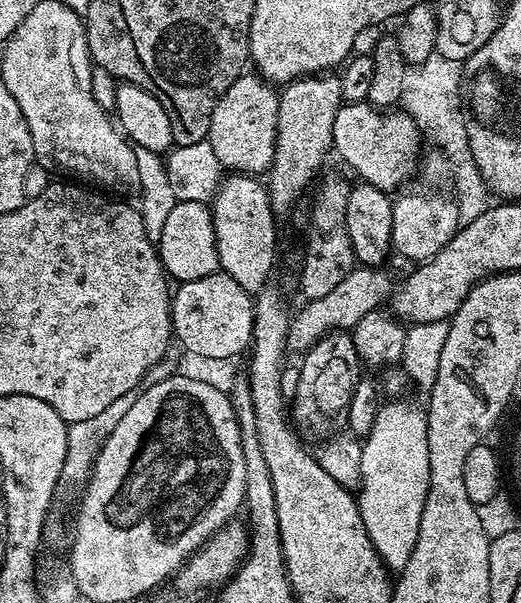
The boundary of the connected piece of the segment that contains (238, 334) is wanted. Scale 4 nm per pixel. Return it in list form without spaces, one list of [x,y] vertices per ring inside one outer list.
[[[217,270],[204,278],[181,283],[172,292],[172,330],[178,344],[180,340],[183,351],[194,351],[204,357],[240,358],[249,351],[252,342],[255,309],[253,293],[242,290],[242,286],[238,286],[230,274]]]

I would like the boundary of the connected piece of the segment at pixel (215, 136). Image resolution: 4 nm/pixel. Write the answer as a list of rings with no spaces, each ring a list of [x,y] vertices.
[[[256,74],[238,77],[230,86],[230,90],[222,94],[218,106],[214,106],[210,114],[207,139],[221,169],[232,174],[267,173],[276,153],[279,101],[277,89]]]

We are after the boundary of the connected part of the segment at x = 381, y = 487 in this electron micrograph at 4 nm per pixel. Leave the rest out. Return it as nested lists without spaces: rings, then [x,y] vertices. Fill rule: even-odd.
[[[392,398],[381,403],[374,418],[373,428],[362,440],[362,478],[358,489],[358,503],[362,522],[370,534],[370,542],[380,552],[389,569],[399,570],[410,562],[414,542],[418,538],[418,526],[422,522],[422,506],[426,506],[426,494],[430,486],[430,450],[426,446],[428,414],[423,407],[411,404],[407,398]]]

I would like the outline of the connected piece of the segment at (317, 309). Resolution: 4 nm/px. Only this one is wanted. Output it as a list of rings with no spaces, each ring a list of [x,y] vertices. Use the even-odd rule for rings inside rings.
[[[355,266],[330,294],[307,301],[304,304],[305,308],[297,316],[295,313],[291,317],[287,347],[297,354],[303,354],[312,345],[317,344],[326,333],[333,330],[350,330],[365,314],[377,311],[383,305],[380,303],[383,300],[385,303],[394,288],[391,274],[383,272],[384,270],[380,266]]]

